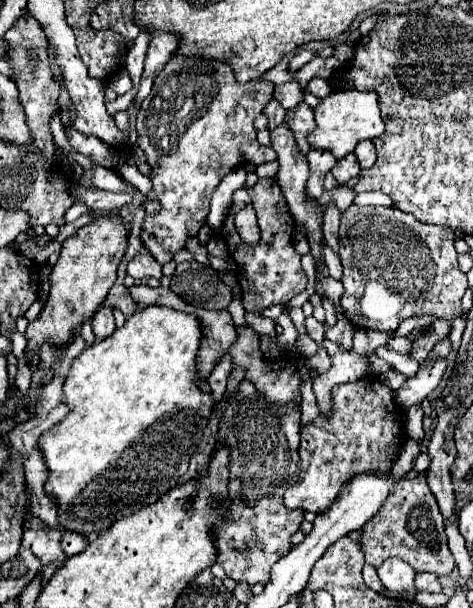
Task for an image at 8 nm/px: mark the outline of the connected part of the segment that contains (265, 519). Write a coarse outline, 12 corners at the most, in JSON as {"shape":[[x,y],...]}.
{"shape":[[242,382],[218,444],[230,446],[230,514],[218,564],[266,584],[304,510],[296,406]]}

